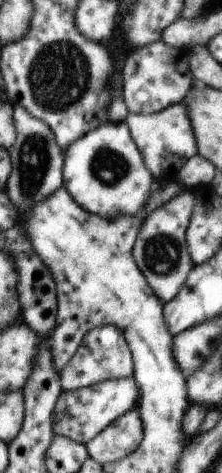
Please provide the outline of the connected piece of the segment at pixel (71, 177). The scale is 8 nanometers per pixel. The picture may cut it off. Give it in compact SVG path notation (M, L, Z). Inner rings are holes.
M126 121L103 123L70 143L63 154L63 186L78 205L98 213L98 217L136 217L144 211L156 180L146 169Z

